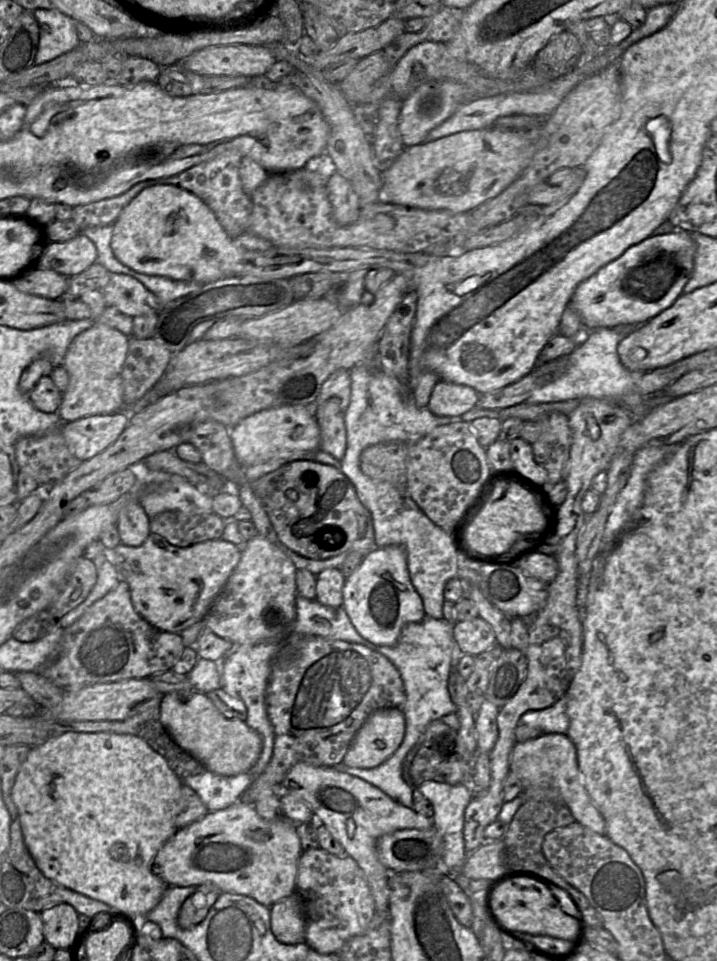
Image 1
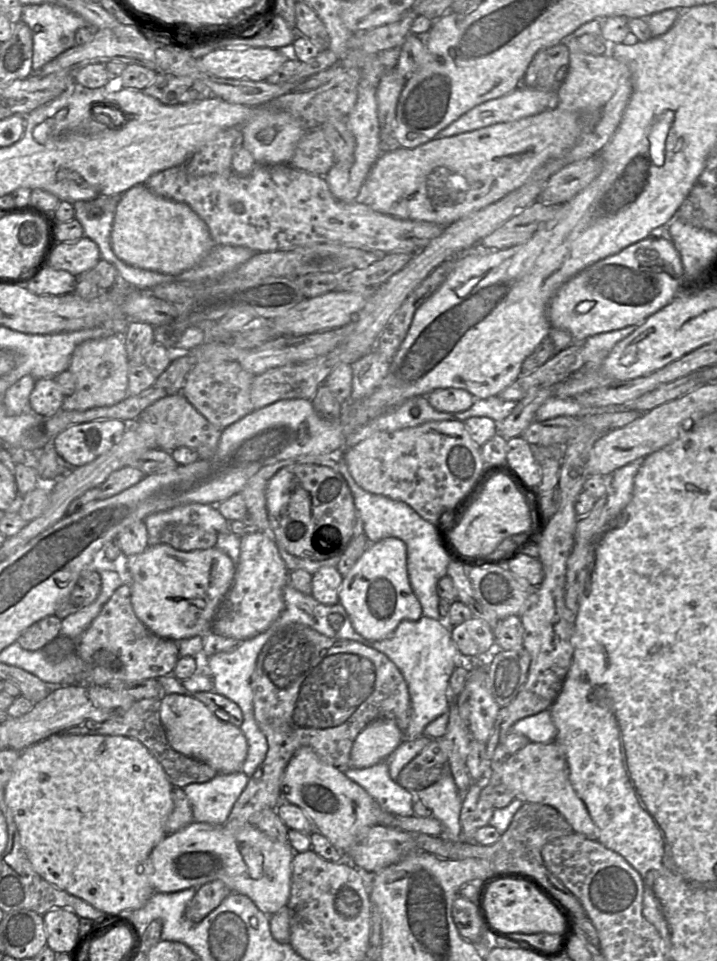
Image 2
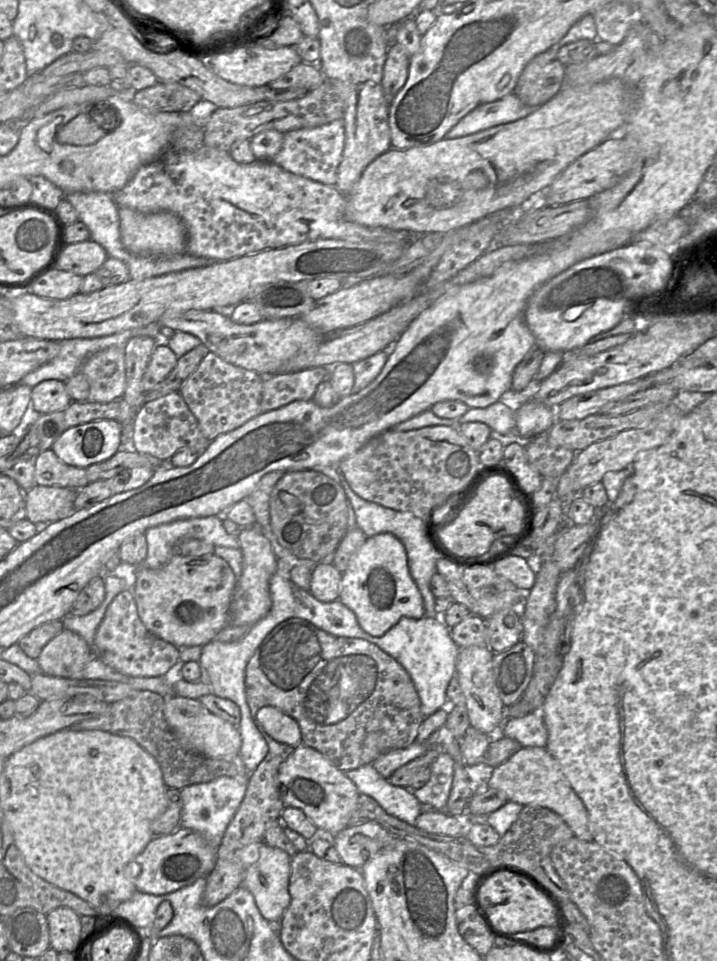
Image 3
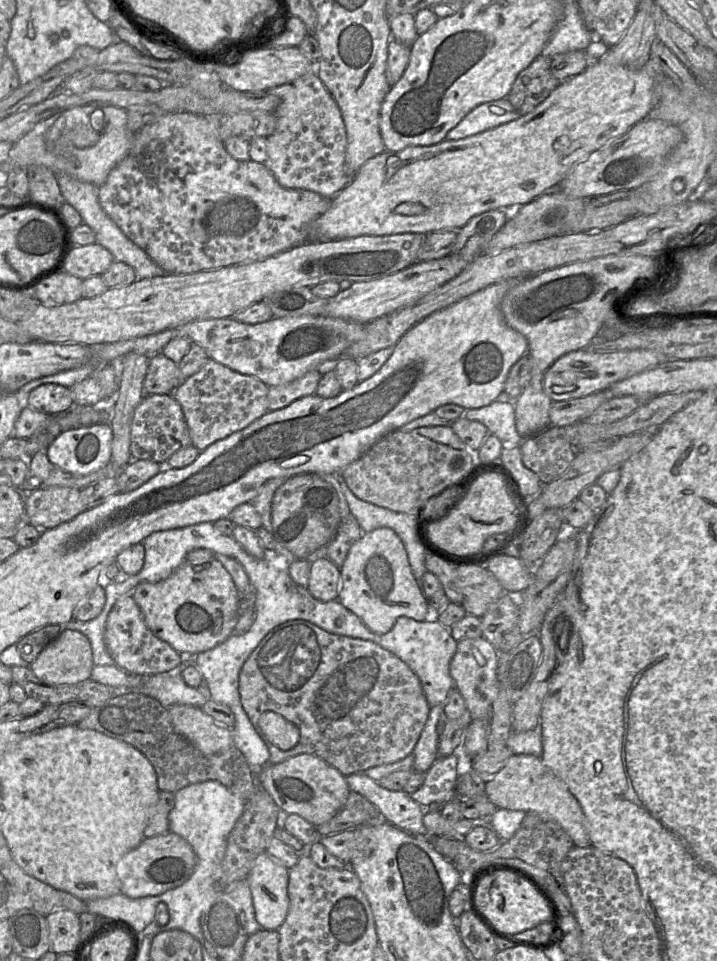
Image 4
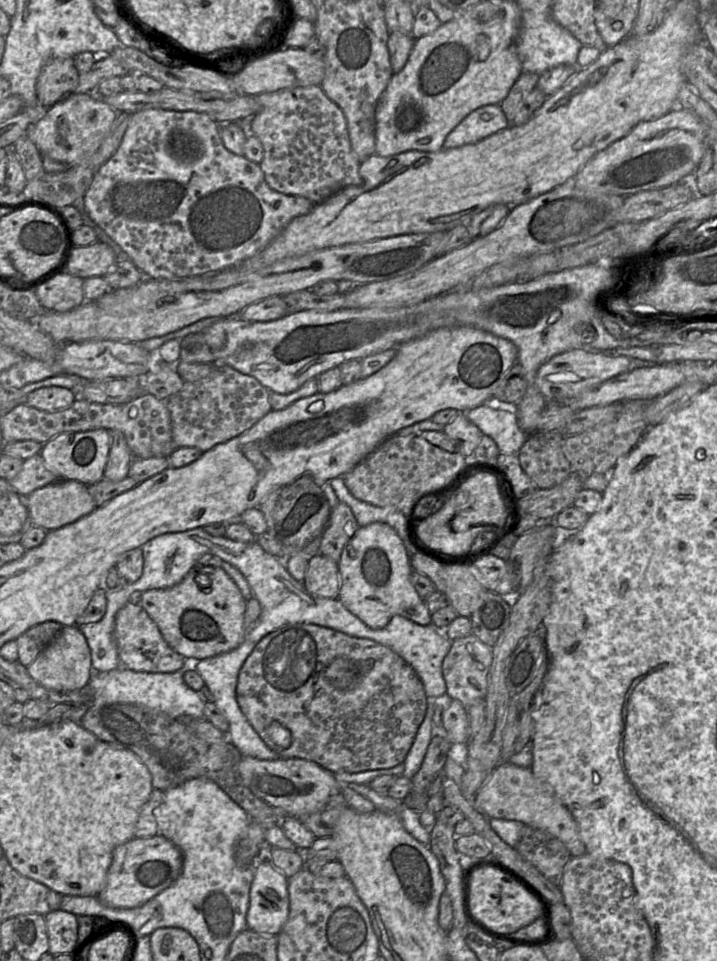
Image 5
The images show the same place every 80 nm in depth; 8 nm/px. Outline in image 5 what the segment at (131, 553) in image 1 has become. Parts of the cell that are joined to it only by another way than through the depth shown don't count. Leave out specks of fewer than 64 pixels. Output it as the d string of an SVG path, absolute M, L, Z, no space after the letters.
M196 564L174 586L141 592L141 607L155 622L168 645L185 658L202 660L230 651L241 644L247 632L244 624L246 600L234 581L217 566Z

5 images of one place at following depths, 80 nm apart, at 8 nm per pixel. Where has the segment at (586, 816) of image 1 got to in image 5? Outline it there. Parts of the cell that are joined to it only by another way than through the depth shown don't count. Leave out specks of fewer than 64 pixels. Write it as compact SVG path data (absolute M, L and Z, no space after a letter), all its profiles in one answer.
M501 761L475 794L474 805L487 818L514 820L550 833L565 845L571 857L579 857L586 853L586 847L572 814L554 790L537 778L531 768L518 767L509 761Z

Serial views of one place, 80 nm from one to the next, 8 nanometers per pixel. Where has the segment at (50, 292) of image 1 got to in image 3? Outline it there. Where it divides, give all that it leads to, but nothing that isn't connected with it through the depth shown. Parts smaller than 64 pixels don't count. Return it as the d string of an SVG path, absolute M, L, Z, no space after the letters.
M52 268L37 277L28 290L42 298L65 300L80 293L82 280L73 272Z

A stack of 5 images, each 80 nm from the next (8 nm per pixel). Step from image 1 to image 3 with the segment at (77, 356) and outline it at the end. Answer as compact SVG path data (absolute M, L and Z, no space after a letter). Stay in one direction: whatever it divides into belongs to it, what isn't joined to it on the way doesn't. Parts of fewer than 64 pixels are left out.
M111 346L90 355L80 373L89 382L88 402L110 403L121 399L126 387L124 347Z

